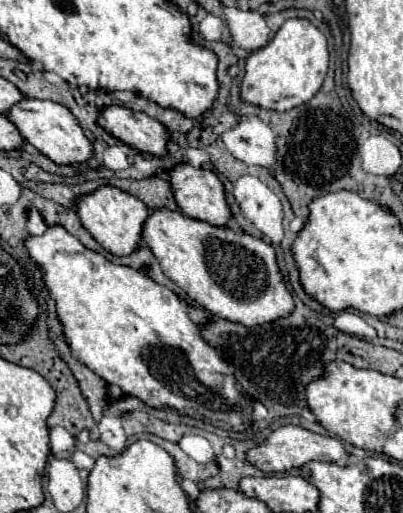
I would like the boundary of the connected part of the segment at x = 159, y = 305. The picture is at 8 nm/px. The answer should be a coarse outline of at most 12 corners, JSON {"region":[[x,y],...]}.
{"region":[[29,237],[71,353],[155,409],[253,425],[187,303]]}

